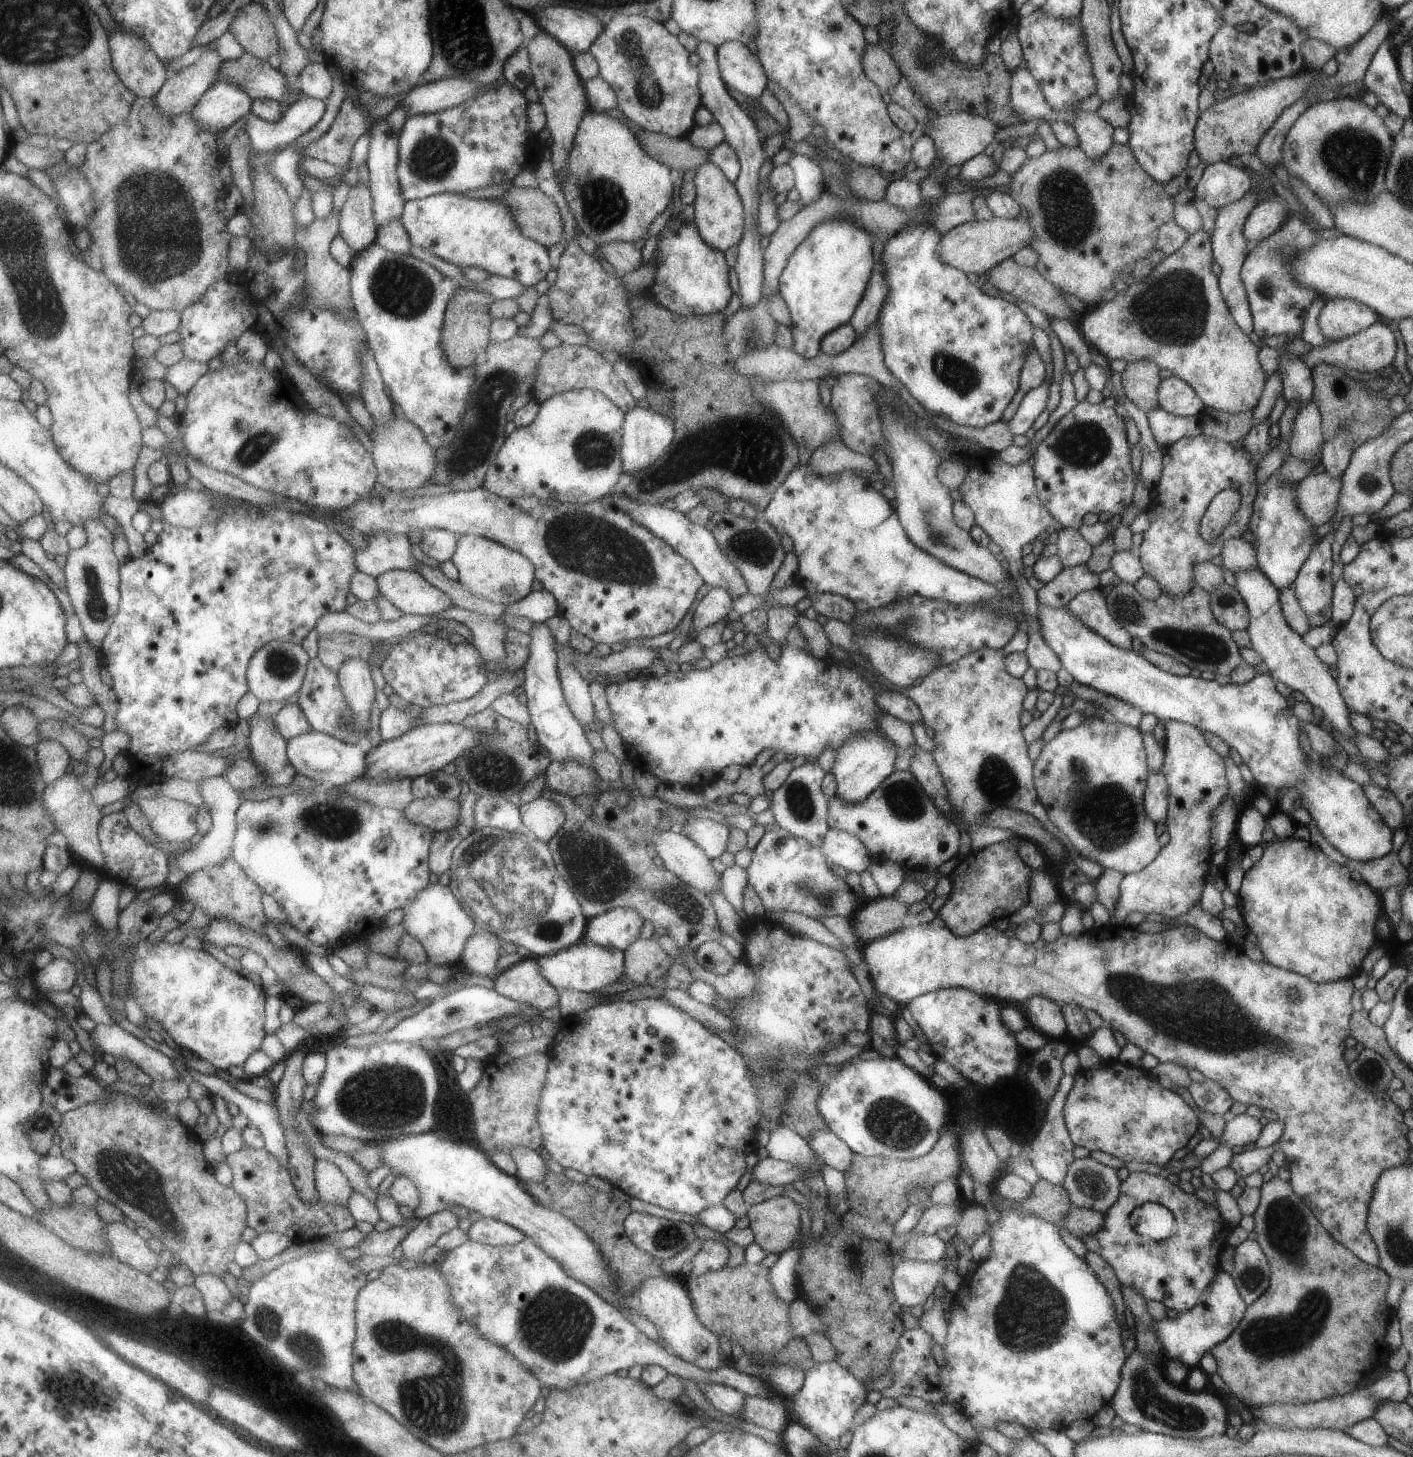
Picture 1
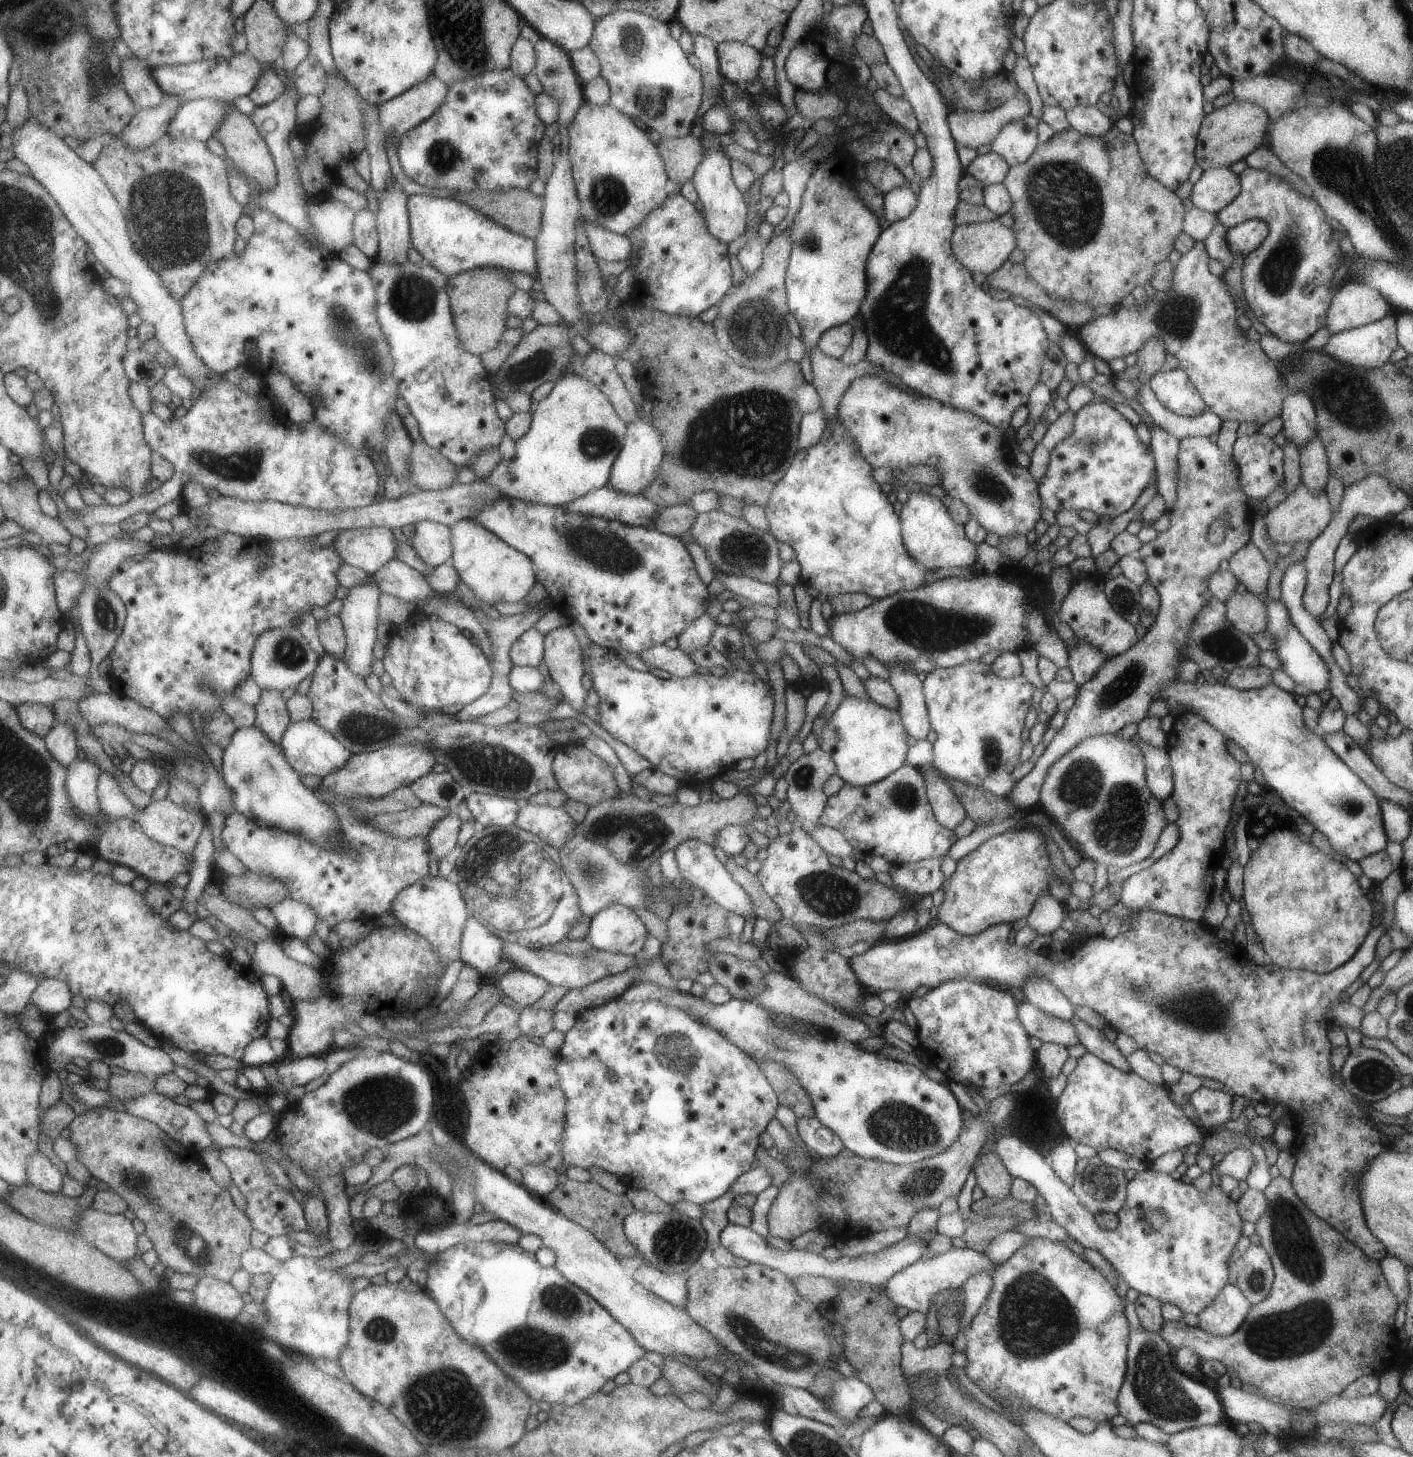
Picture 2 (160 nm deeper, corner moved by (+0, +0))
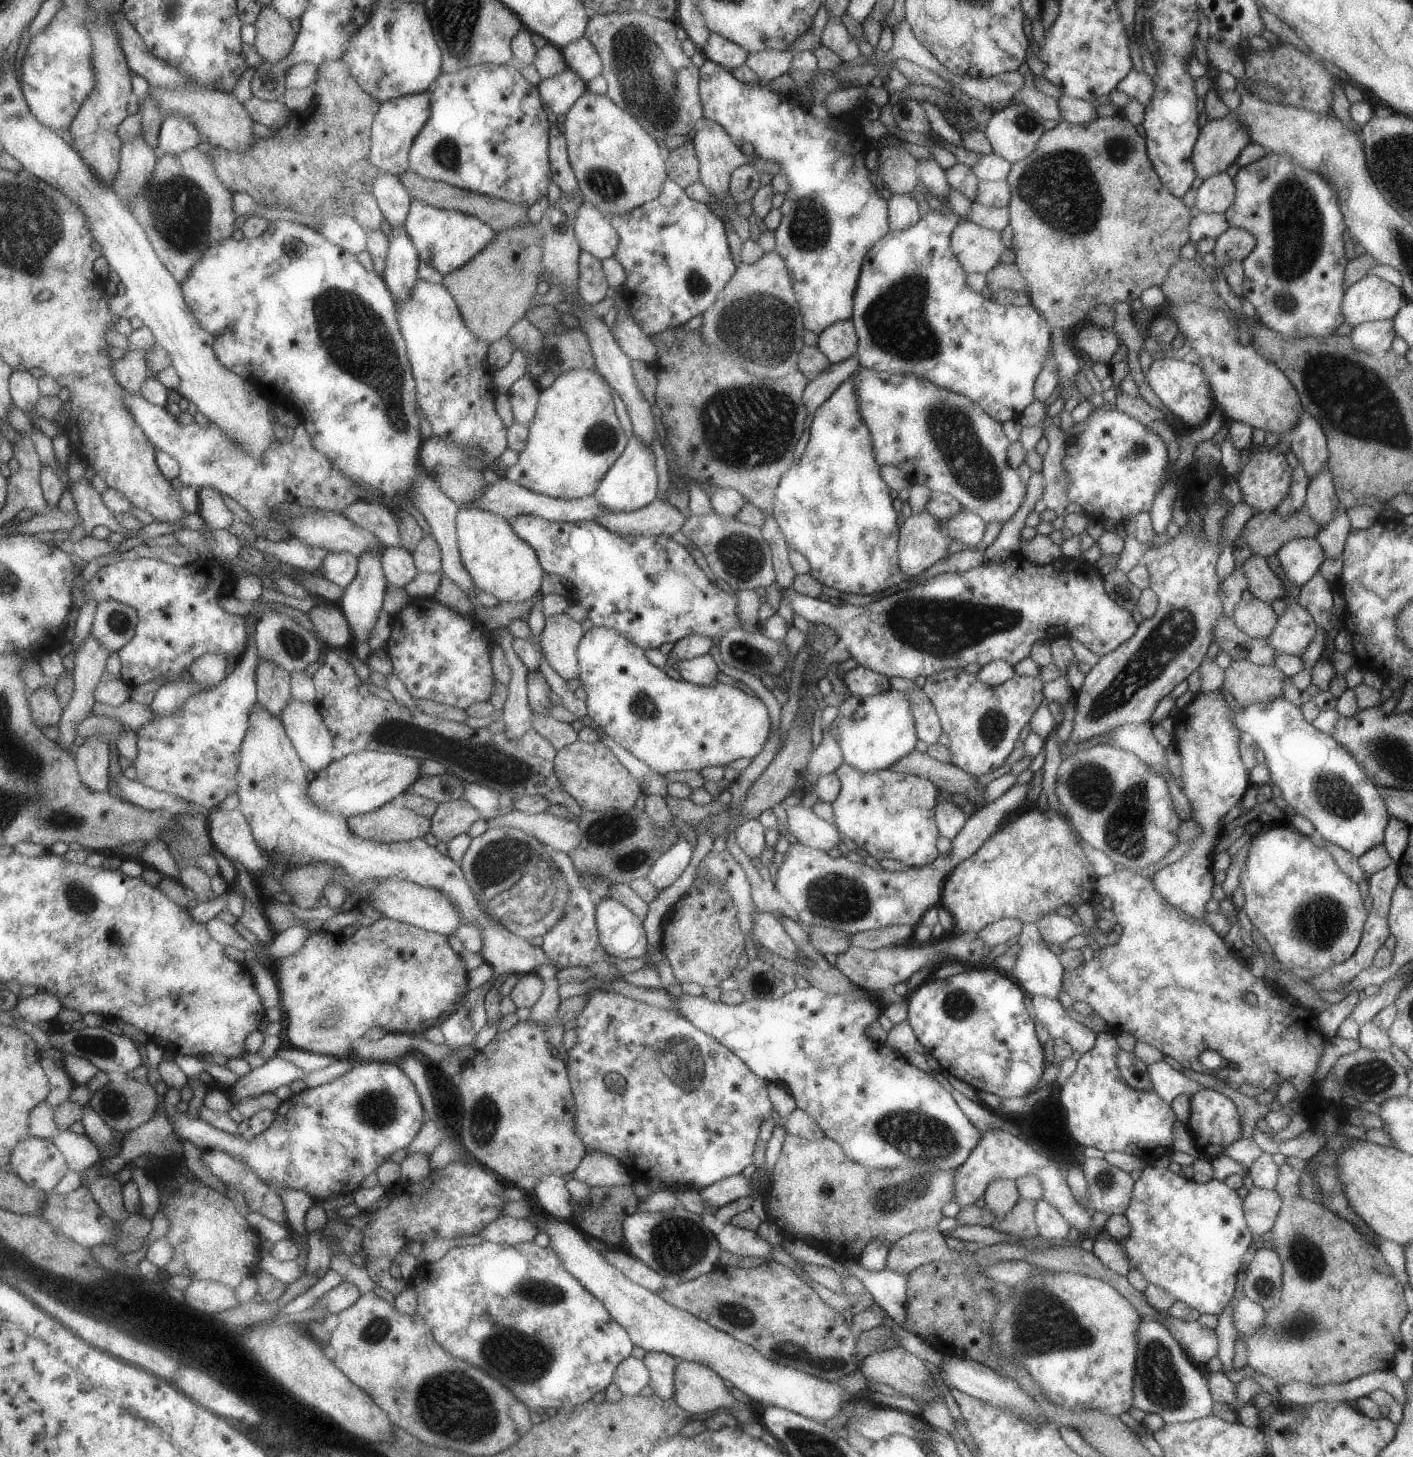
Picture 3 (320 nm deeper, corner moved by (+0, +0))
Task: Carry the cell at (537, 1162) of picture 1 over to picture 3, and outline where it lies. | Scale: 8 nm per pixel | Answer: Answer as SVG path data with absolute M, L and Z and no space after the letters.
M557 1175L544 1176L538 1178L532 1191L536 1195L536 1200L544 1208L545 1214L558 1220L569 1221L574 1210L570 1204L571 1195L566 1188L566 1178Z

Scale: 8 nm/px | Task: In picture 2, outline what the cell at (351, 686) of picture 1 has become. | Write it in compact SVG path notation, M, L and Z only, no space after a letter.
M376 575L370 576L374 576L371 581L366 581L350 590L348 596L344 599L344 607L341 613L349 638L349 647L344 660L356 674L362 675L364 678L372 672L372 664L377 658L376 648L378 638L380 638L378 626L381 622L382 596L385 593L377 581Z

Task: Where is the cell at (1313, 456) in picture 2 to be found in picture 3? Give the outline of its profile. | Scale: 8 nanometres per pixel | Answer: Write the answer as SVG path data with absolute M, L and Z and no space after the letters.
M1324 466L1318 474L1310 478L1305 507L1310 512L1312 520L1324 528L1332 518L1334 518L1334 508L1338 506L1339 498L1335 492L1333 475L1328 466Z

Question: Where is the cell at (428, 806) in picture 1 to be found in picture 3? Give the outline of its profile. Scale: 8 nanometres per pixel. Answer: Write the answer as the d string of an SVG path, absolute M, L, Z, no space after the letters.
M393 802L387 806L382 806L379 810L369 814L358 814L349 819L351 828L363 838L375 840L380 843L398 843L402 841L416 841L418 838L425 838L428 833L432 833L432 818L421 816L408 807L400 808Z

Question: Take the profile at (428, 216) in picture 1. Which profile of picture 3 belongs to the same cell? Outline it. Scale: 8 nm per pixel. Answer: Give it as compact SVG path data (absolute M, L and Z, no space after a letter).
M419 199L412 204L406 229L420 250L422 260L432 264L432 267L443 276L467 265L472 258L477 257L496 240L494 228L488 226L482 219L459 211L444 210Z

